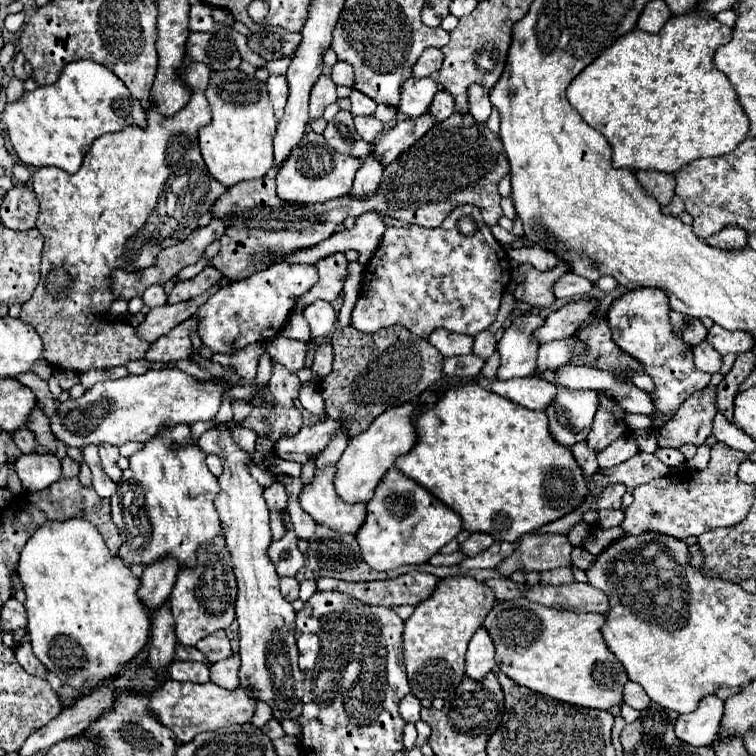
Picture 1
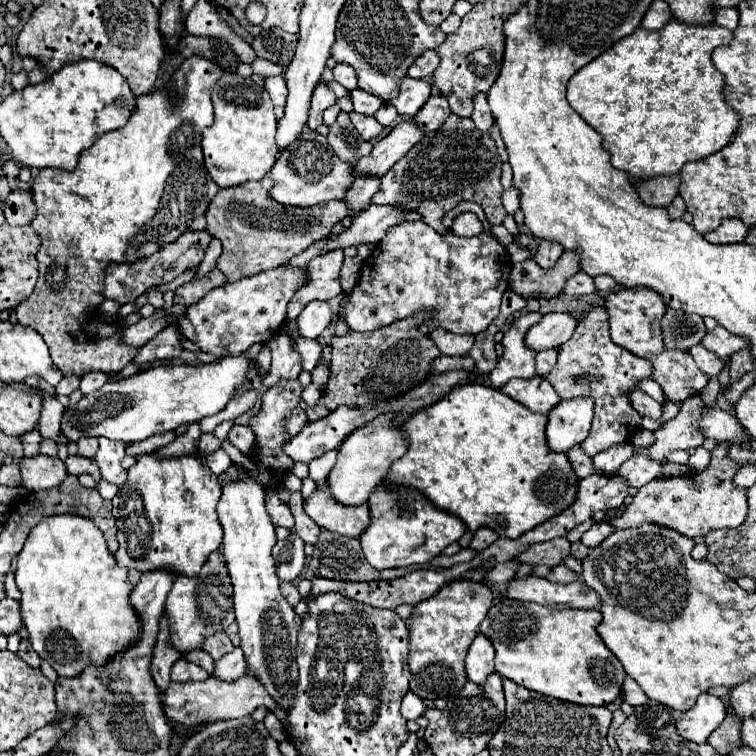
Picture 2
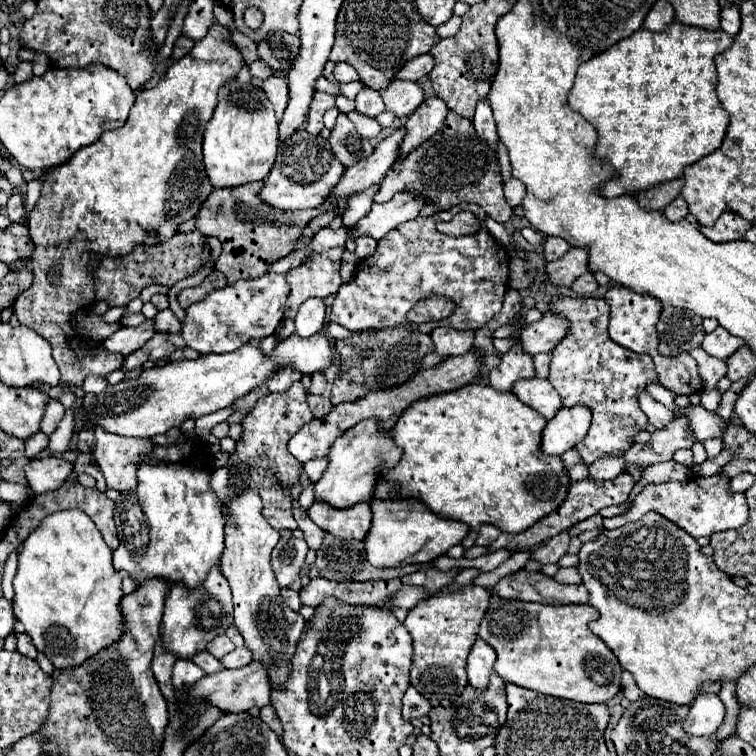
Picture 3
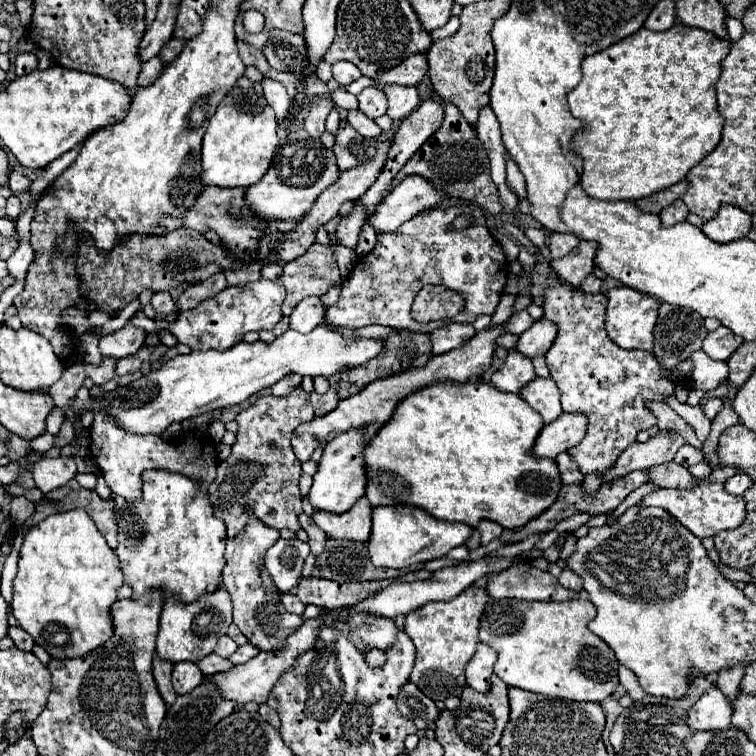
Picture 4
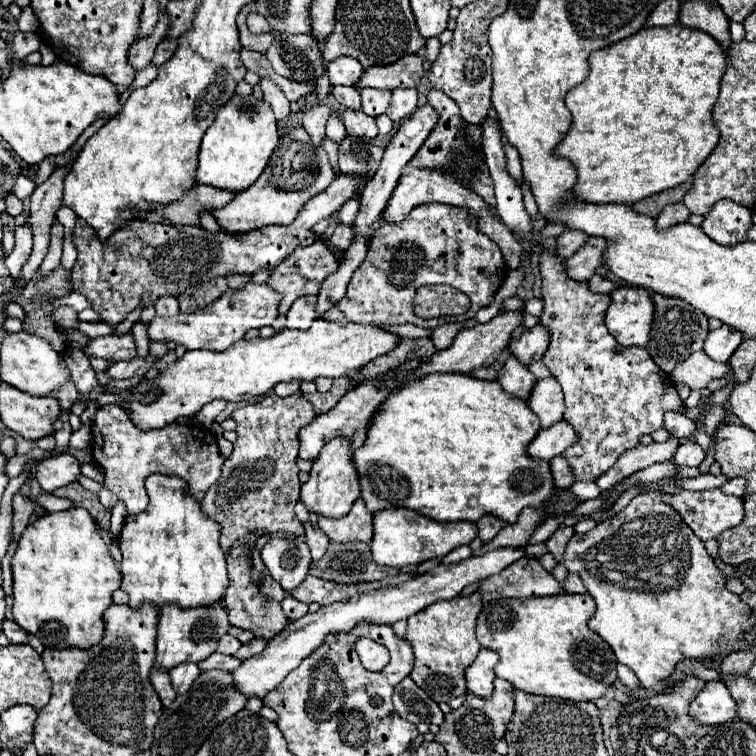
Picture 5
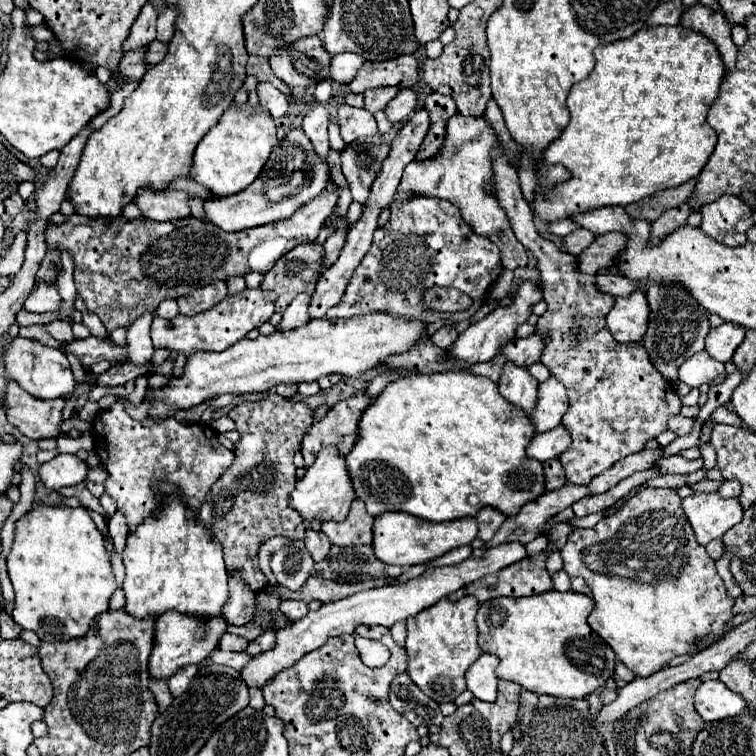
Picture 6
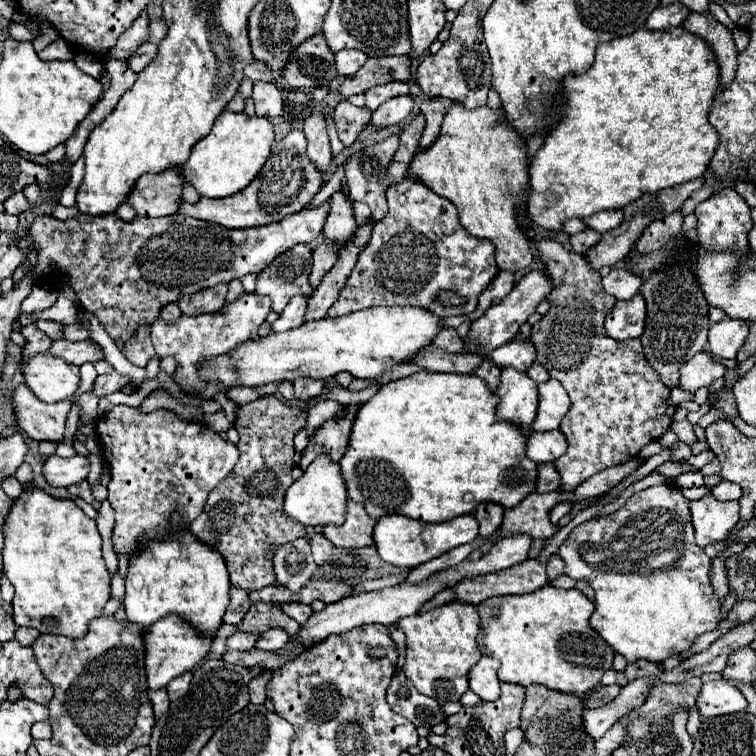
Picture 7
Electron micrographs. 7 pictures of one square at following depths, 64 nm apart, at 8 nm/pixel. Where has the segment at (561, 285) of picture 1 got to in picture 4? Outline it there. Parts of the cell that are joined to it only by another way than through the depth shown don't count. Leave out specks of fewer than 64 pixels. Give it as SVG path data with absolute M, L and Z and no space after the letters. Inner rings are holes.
M588 274L582 282L580 282L580 286L578 286L582 292L590 292L590 294L596 294L596 292L600 292L600 288L602 288L602 280L598 280L594 274Z

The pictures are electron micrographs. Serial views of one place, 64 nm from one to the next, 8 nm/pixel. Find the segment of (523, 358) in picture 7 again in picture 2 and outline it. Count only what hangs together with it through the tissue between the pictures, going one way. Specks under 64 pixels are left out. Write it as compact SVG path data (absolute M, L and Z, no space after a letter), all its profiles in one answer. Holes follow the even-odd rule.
M572 312L546 314L536 326L528 330L526 342L536 352L540 352L542 348L562 346L574 334L576 322L578 322L578 316Z

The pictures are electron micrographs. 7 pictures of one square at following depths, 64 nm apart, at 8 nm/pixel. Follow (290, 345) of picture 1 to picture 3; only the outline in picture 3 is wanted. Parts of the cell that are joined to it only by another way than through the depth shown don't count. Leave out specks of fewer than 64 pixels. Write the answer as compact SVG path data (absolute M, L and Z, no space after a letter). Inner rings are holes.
M280 366L272 378L268 378L266 386L270 392L282 392L284 388L290 388L294 382L300 380L300 372L296 372L292 366Z

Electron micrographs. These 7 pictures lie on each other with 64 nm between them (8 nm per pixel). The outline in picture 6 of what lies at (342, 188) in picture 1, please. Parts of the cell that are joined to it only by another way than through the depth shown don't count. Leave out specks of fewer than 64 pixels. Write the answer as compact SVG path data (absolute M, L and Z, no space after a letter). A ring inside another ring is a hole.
M294 128L274 146L260 176L246 190L236 192L228 198L206 200L204 210L206 216L226 232L256 228L292 216L300 206L318 196L326 188L328 180L330 180L330 166L326 164L324 158L316 156L304 130Z

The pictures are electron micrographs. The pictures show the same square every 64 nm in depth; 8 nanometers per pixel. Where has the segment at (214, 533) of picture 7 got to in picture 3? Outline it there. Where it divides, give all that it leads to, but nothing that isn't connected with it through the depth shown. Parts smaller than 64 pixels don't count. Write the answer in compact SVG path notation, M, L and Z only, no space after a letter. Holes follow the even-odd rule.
M292 384L292 388L284 392L270 392L258 400L256 408L242 422L244 434L236 446L236 452L230 454L230 462L224 468L212 472L212 490L222 504L232 500L236 492L252 488L260 494L264 504L262 514L272 528L298 528L292 516L290 484L298 482L302 464L288 452L286 446L288 440L312 420L306 396L308 392L302 384Z

